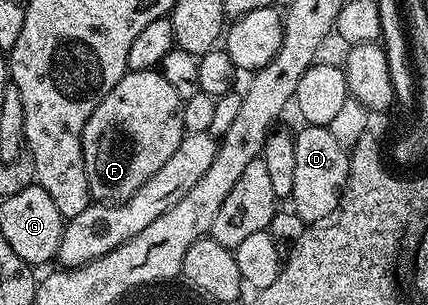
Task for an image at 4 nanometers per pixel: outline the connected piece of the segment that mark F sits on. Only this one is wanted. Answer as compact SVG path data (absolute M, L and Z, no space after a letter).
M159 69L131 71L110 88L82 132L86 180L96 202L111 204L132 198L174 156L185 136L181 105L178 92L174 92Z

